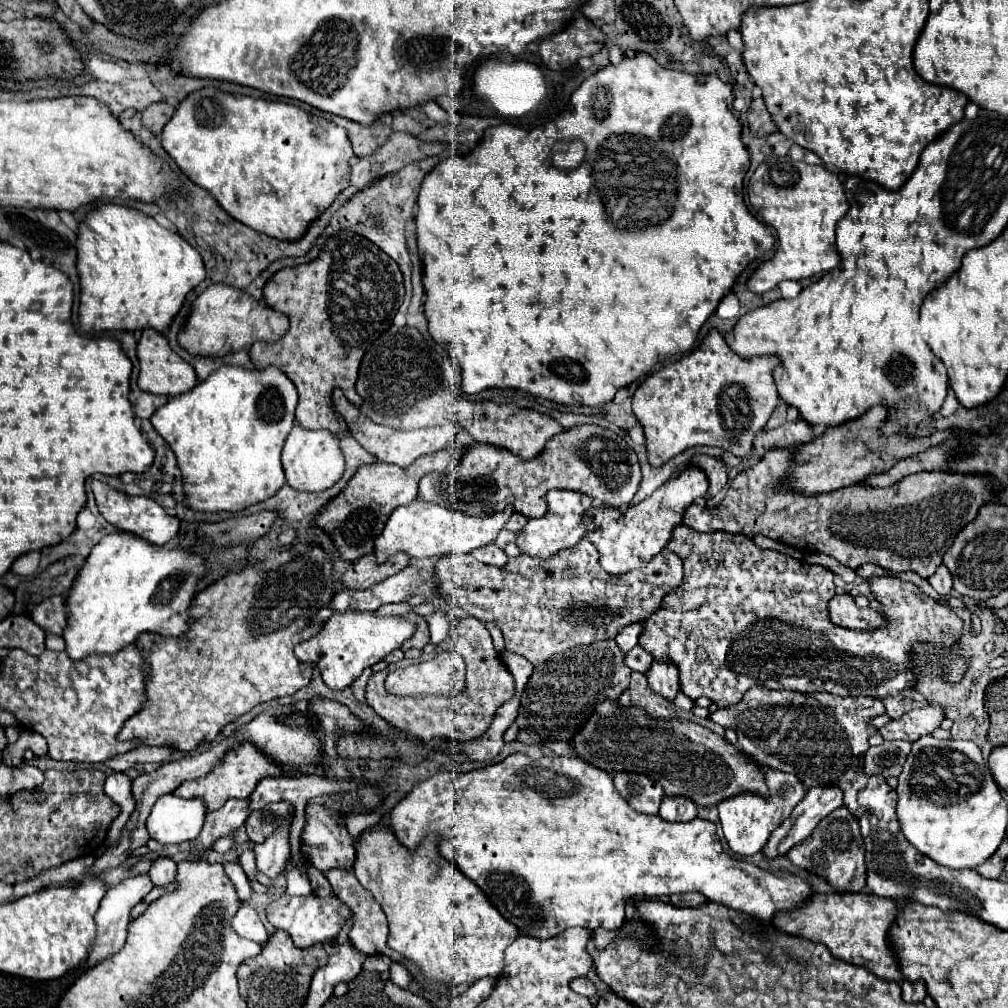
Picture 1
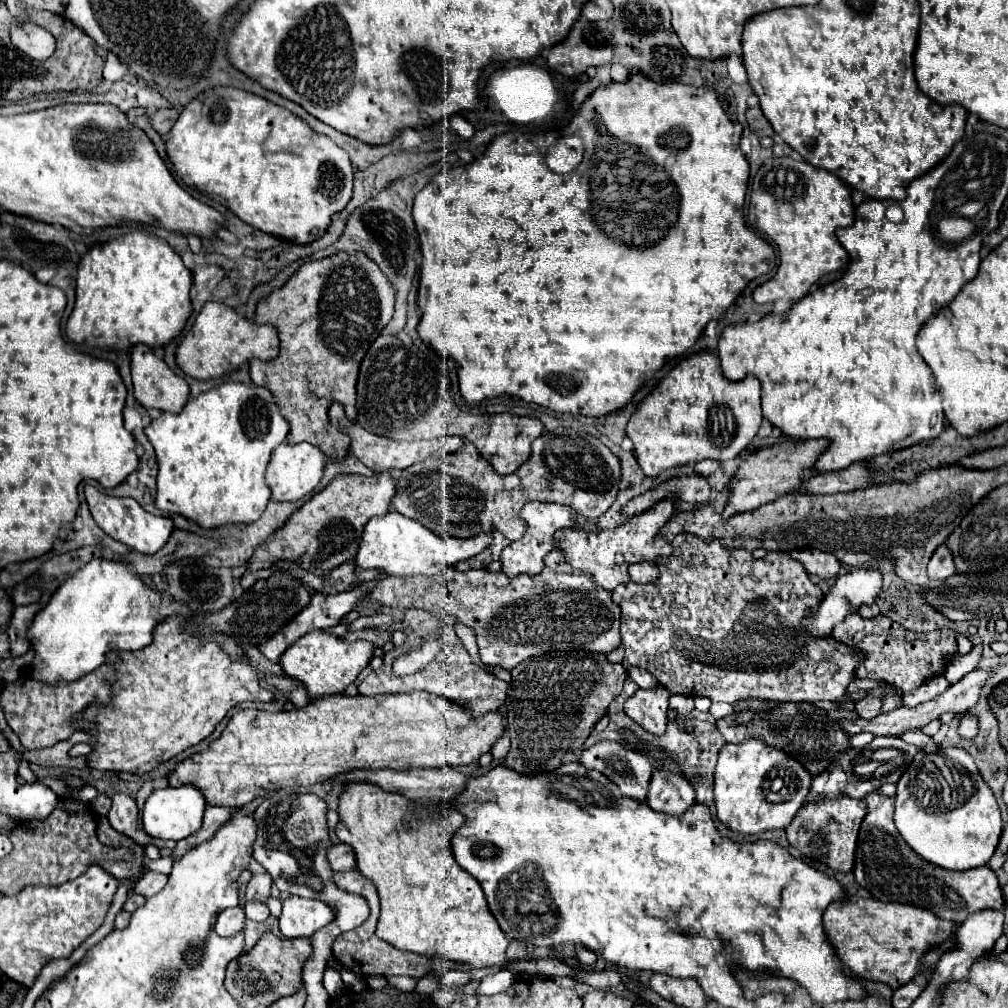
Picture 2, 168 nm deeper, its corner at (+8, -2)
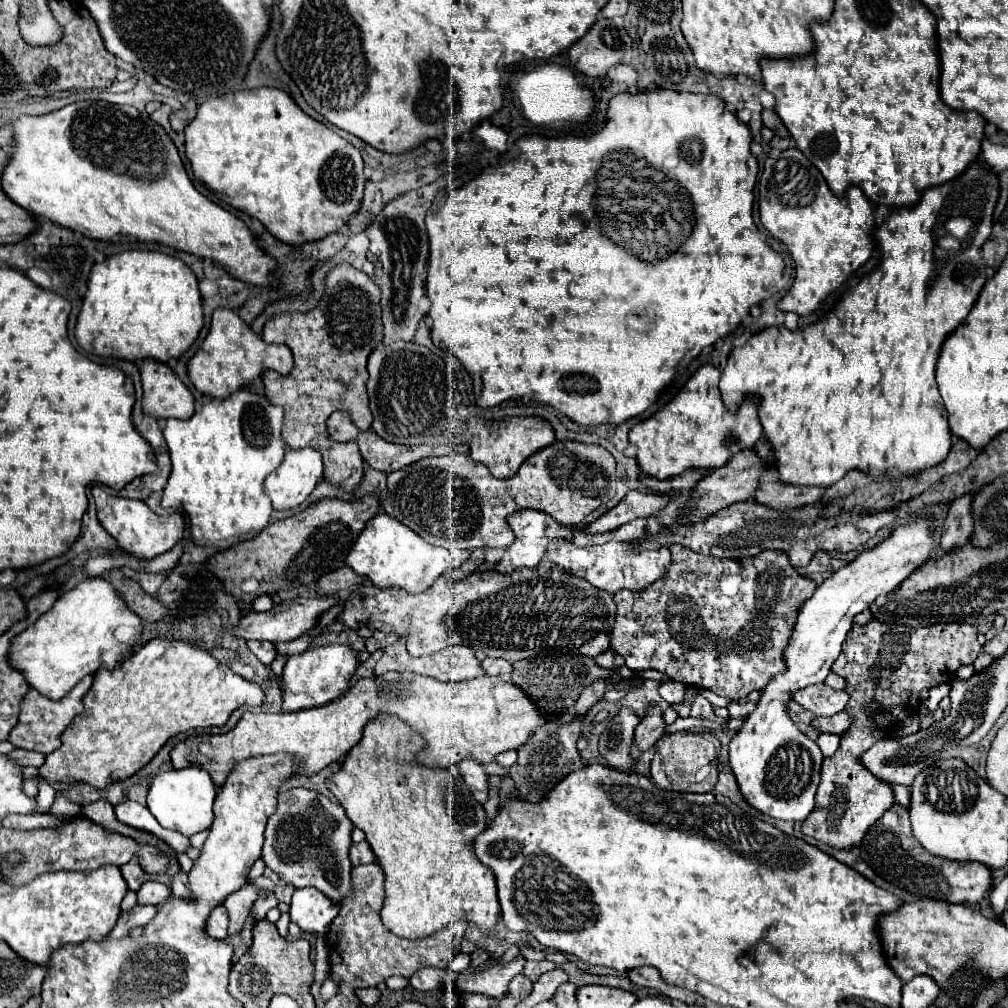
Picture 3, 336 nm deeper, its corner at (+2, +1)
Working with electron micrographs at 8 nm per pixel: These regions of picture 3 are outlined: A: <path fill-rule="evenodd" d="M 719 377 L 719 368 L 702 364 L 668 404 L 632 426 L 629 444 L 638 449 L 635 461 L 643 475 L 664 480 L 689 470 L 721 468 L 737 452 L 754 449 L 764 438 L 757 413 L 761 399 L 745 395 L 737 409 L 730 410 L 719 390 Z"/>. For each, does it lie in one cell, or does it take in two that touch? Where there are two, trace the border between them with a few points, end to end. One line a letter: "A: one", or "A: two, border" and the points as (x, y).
A: one

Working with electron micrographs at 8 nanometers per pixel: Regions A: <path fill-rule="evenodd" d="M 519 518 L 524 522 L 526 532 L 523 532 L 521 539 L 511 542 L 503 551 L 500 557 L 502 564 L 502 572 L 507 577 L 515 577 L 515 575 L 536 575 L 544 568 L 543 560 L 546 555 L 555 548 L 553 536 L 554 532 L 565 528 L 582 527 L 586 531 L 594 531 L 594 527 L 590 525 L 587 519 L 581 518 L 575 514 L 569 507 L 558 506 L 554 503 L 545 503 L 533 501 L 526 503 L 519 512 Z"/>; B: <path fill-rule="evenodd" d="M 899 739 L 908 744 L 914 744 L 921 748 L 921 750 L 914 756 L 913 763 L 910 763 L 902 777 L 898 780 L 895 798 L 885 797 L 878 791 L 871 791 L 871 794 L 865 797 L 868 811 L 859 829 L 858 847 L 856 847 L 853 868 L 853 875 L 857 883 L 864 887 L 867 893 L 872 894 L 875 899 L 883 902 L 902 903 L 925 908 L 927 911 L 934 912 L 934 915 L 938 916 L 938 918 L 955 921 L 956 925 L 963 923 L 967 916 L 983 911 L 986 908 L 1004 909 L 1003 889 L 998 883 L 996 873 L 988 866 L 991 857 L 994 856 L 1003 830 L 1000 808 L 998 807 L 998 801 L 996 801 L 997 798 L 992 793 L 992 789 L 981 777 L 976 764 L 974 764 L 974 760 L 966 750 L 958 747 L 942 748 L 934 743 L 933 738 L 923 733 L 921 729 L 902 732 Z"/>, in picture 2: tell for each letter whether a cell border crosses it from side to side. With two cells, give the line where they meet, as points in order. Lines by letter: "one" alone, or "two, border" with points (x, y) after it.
A: one
B: two, border (895, 798), (892, 818), (897, 831), (923, 858), (953, 870), (987, 866)

